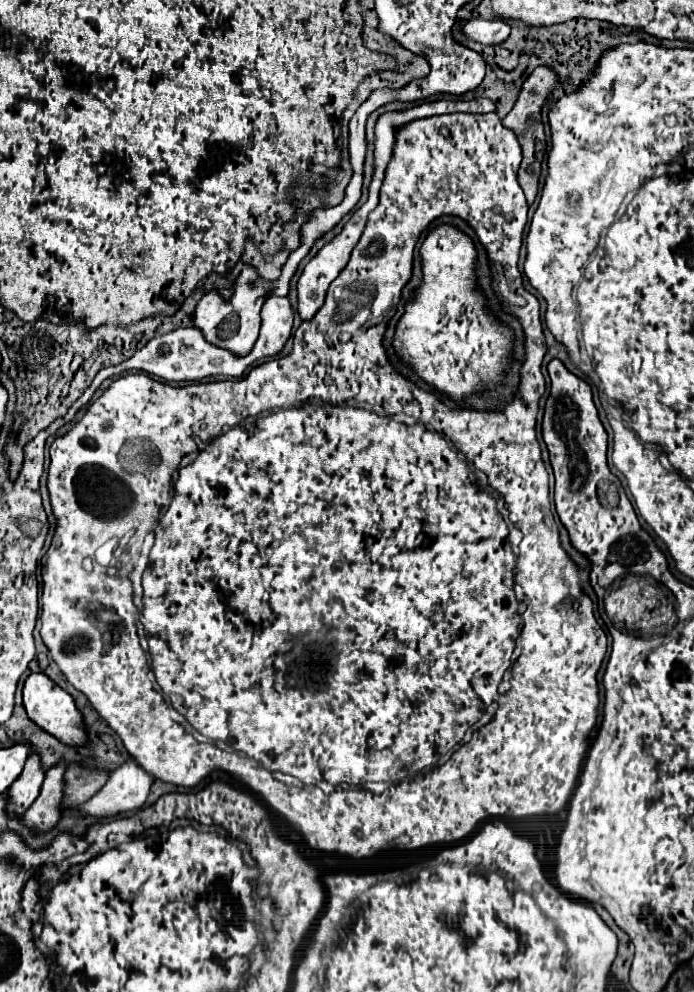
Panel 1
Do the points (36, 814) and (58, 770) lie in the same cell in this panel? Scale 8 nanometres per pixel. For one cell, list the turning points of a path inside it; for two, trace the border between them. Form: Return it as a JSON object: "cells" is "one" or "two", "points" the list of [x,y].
{"cells":"one","points":[[54,794]]}

